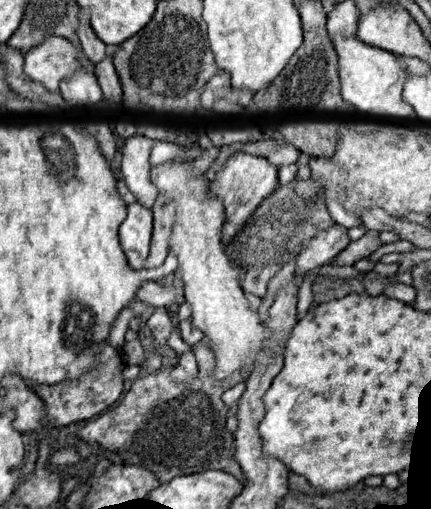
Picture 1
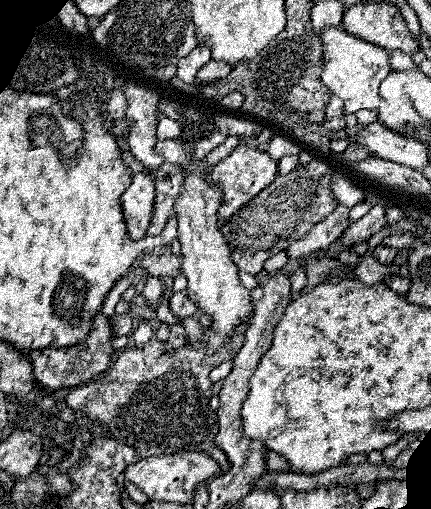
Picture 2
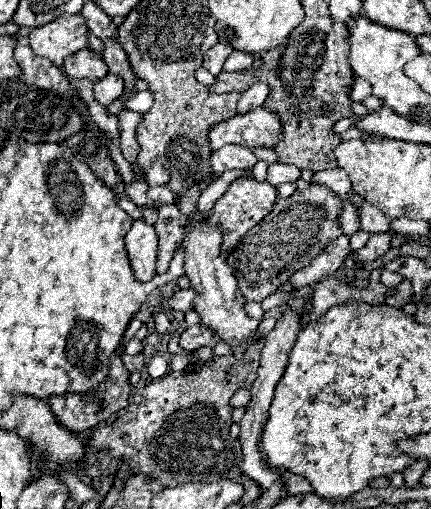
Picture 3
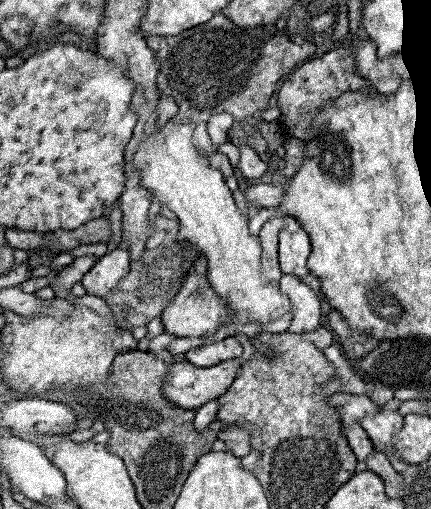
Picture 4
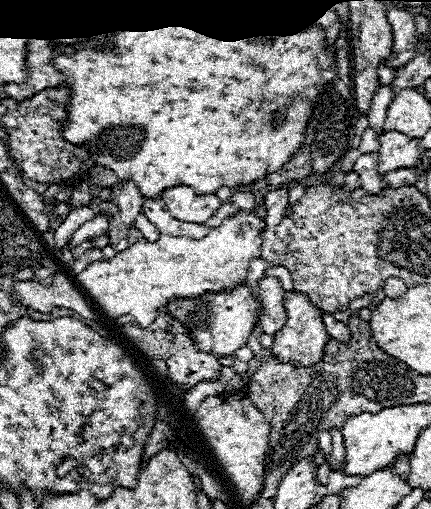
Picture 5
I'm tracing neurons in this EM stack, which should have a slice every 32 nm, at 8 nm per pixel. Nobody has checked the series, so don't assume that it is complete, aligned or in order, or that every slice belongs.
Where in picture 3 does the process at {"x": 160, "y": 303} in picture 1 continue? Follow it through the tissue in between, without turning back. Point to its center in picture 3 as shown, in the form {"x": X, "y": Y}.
{"x": 181, "y": 301}

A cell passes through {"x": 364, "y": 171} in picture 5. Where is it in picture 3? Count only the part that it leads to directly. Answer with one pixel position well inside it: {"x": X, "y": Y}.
{"x": 108, "y": 88}

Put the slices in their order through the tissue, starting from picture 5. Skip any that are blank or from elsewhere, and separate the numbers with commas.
5, 4, 1, 2, 3

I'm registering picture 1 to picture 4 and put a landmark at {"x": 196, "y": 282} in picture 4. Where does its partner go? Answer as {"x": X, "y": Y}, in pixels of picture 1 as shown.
{"x": 238, "y": 216}

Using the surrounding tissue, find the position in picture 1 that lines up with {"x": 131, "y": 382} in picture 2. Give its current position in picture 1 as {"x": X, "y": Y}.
{"x": 147, "y": 407}

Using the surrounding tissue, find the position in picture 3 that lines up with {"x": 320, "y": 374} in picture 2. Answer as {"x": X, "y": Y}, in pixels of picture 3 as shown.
{"x": 336, "y": 399}

